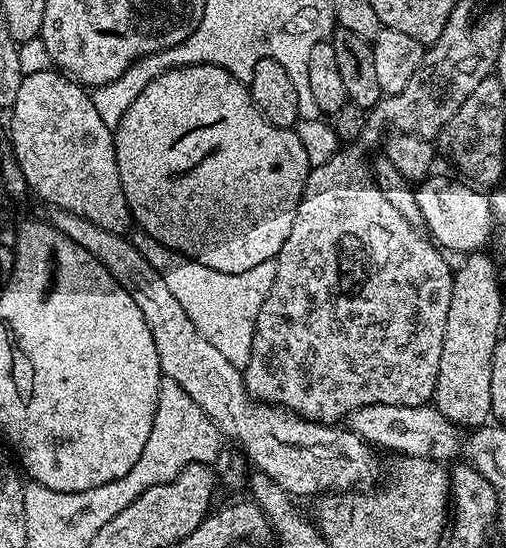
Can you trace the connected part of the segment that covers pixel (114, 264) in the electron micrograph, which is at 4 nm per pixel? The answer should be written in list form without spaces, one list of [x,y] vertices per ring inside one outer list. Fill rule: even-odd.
[[[54,210],[52,214],[53,226],[58,227],[67,237],[71,237],[75,245],[87,249],[91,257],[98,259],[107,269],[107,273],[111,273],[111,277],[115,277],[115,281],[119,281],[119,285],[123,285],[123,289],[131,293],[135,305],[143,309],[143,321],[147,321],[147,329],[151,329],[151,337],[155,337],[155,349],[159,353],[162,376],[175,380],[187,393],[187,397],[191,397],[191,401],[195,401],[195,405],[199,405],[199,409],[207,413],[207,417],[221,430],[226,440],[238,439],[242,447],[240,450],[248,462],[252,466],[254,463],[257,466],[254,468],[260,474],[271,477],[271,481],[279,484],[287,494],[294,497],[300,497],[300,495],[315,497],[320,493],[333,493],[338,489],[353,489],[358,485],[365,485],[365,482],[377,471],[377,459],[373,456],[372,449],[363,440],[397,451],[393,453],[433,458],[440,463],[447,463],[447,460],[460,451],[462,430],[450,422],[435,405],[429,403],[423,406],[383,405],[382,403],[361,406],[349,413],[347,424],[349,423],[352,431],[348,431],[347,428],[341,427],[345,425],[314,423],[286,411],[284,407],[254,401],[245,387],[244,374],[235,365],[231,365],[231,361],[227,361],[227,357],[223,357],[223,353],[219,353],[219,349],[215,349],[215,345],[211,345],[207,337],[203,337],[203,333],[195,329],[195,325],[191,325],[191,317],[187,317],[183,305],[179,305],[171,289],[167,289],[167,281],[163,281],[160,273],[149,264],[147,257],[143,257],[143,253],[139,253],[139,249],[132,241],[125,235],[116,235],[107,229],[99,229],[99,225],[87,221],[87,217],[79,217],[75,213],[58,210]]]

